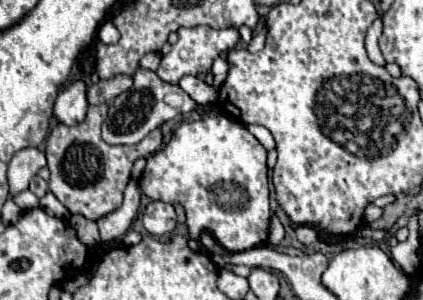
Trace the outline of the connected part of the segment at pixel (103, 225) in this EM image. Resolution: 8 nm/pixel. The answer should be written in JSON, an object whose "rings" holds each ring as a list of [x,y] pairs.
{"rings":[[[132,179],[124,191],[122,205],[116,211],[112,211],[96,221],[102,241],[114,241],[114,239],[120,241],[124,237],[124,233],[128,231],[128,227],[132,225],[132,221],[138,213],[140,199],[142,199],[142,193],[138,189],[138,179]]]}

